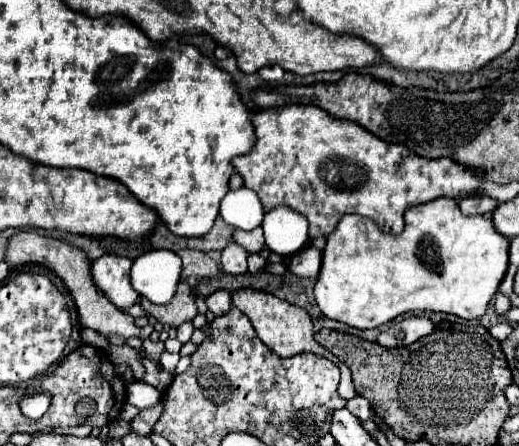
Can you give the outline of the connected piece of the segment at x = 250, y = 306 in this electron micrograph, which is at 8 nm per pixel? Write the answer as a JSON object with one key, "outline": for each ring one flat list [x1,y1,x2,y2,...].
{"outline":[[244,288,244,290,236,290,232,292,232,304,244,312,244,316,248,316,248,320,252,322,258,338,272,350,276,352,280,358,292,358,296,356,298,352,314,352,314,354,320,354,320,356,326,356,328,360,340,364,340,372,342,372,342,382,340,382,340,396,350,400,356,396,356,390,354,390,354,382,352,382,352,372,346,364,338,362,338,358,334,354,330,354,324,346,320,346,316,340,314,340,314,324,312,324,312,318,306,310,298,308,298,306,292,306,288,304,286,300,280,300,278,296,270,294,270,292,260,292,260,290,250,290,250,288]]}

